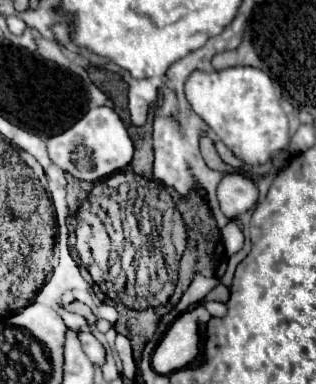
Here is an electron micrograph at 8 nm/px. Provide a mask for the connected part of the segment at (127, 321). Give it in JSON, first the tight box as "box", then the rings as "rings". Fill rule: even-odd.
{"box":[95,290,155,362],"rings":[[[95,290],[99,294],[99,298],[111,306],[117,308],[119,312],[119,320],[117,320],[117,326],[121,328],[123,334],[127,334],[127,338],[133,342],[133,356],[135,360],[139,362],[141,360],[141,352],[145,348],[145,342],[155,334],[155,314],[153,314],[153,308],[149,310],[131,310],[127,306],[123,306],[121,302],[115,302],[111,298],[107,298],[101,290]]]}

